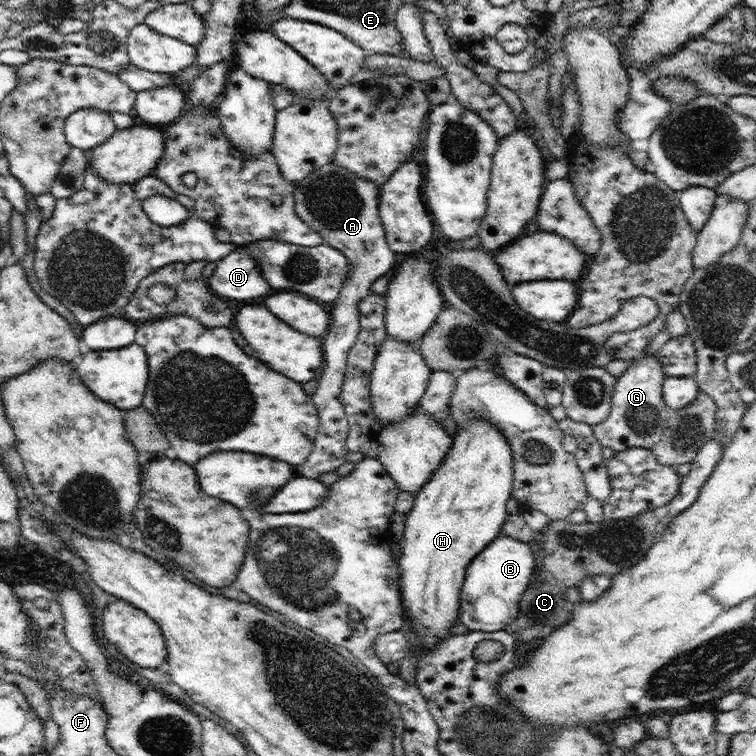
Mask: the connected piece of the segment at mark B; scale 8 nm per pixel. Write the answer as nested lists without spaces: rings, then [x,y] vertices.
[[[500,532],[496,539],[472,559],[462,589],[458,621],[470,631],[494,632],[514,622],[520,610],[520,599],[539,573],[534,568],[536,558],[530,544]]]

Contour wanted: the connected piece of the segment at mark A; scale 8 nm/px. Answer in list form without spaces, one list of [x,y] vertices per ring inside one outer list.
[[[330,162],[314,170],[306,179],[295,184],[293,193],[295,212],[300,220],[323,237],[323,243],[334,248],[348,259],[348,280],[331,311],[331,326],[321,338],[324,364],[313,401],[319,412],[317,438],[308,458],[296,467],[296,473],[316,479],[323,472],[330,472],[348,461],[347,436],[349,424],[340,400],[343,387],[347,354],[360,332],[358,304],[371,292],[372,285],[380,276],[396,268],[396,254],[385,240],[378,212],[379,188],[336,162]]]

